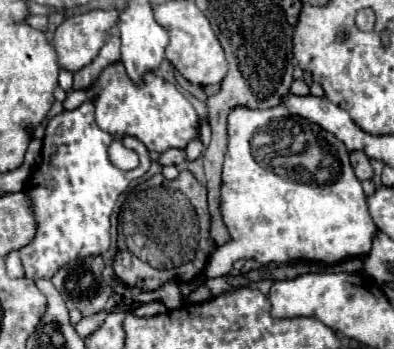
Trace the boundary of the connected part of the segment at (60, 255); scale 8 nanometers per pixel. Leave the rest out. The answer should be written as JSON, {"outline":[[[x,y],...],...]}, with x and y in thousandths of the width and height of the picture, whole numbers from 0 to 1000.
{"outline":[[[234,292],[137,332],[117,361],[107,407],[107,464],[61,539],[81,567],[96,636],[91,682],[51,716],[61,791],[71,802],[132,797],[152,762],[183,745],[264,728],[279,705],[279,613],[299,562],[330,516],[355,510],[381,481],[381,447],[365,413],[325,413],[325,424],[340,424],[355,447],[350,481],[315,493],[279,464],[274,418],[284,390],[249,367]]]}

